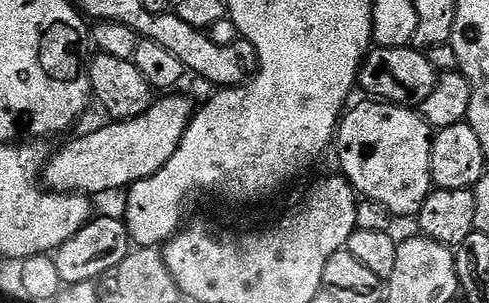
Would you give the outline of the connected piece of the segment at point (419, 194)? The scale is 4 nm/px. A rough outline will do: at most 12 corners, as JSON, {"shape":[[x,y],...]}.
{"shape":[[365,98],[337,125],[340,171],[364,199],[416,217],[435,129]]}

